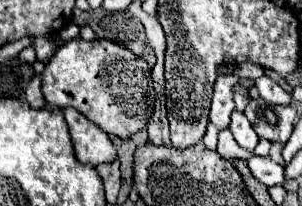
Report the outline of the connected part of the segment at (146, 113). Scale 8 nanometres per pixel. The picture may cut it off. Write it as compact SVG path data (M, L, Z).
M81 40L65 42L49 60L43 74L43 96L49 104L59 108L75 108L107 134L129 138L147 126L153 114L155 90L149 66L143 58L109 40Z

